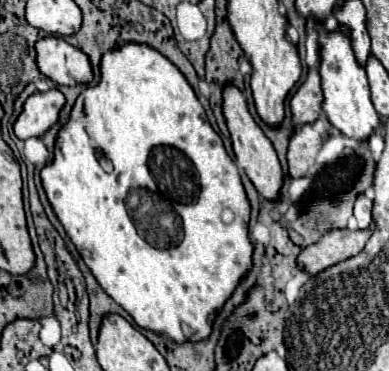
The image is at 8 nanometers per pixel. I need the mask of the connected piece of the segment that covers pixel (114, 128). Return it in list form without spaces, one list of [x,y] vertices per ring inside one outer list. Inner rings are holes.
[[[124,44],[124,48],[112,48],[112,52],[104,52],[100,60],[100,84],[88,86],[82,92],[82,114],[70,114],[68,122],[60,128],[56,136],[52,162],[40,170],[42,186],[52,210],[56,212],[68,238],[80,252],[82,260],[86,262],[98,284],[134,318],[140,328],[166,334],[174,342],[198,342],[208,338],[212,328],[210,312],[214,314],[228,300],[240,278],[248,272],[252,264],[252,244],[248,240],[250,202],[240,182],[238,168],[224,150],[220,136],[212,130],[198,96],[194,94],[188,80],[184,80],[184,74],[166,56],[160,56],[160,52],[148,48],[148,44]],[[224,210],[234,212],[234,220],[228,224],[222,220]]]

